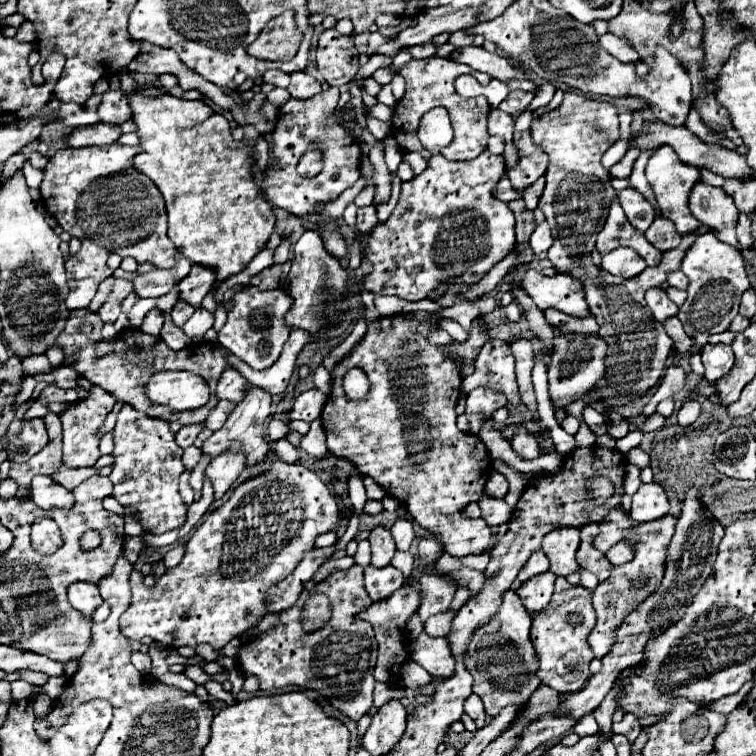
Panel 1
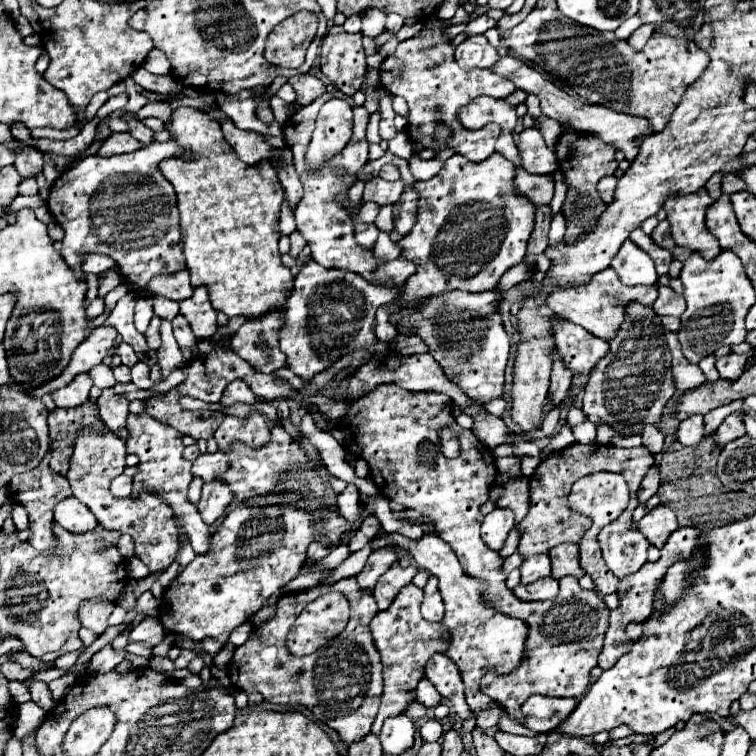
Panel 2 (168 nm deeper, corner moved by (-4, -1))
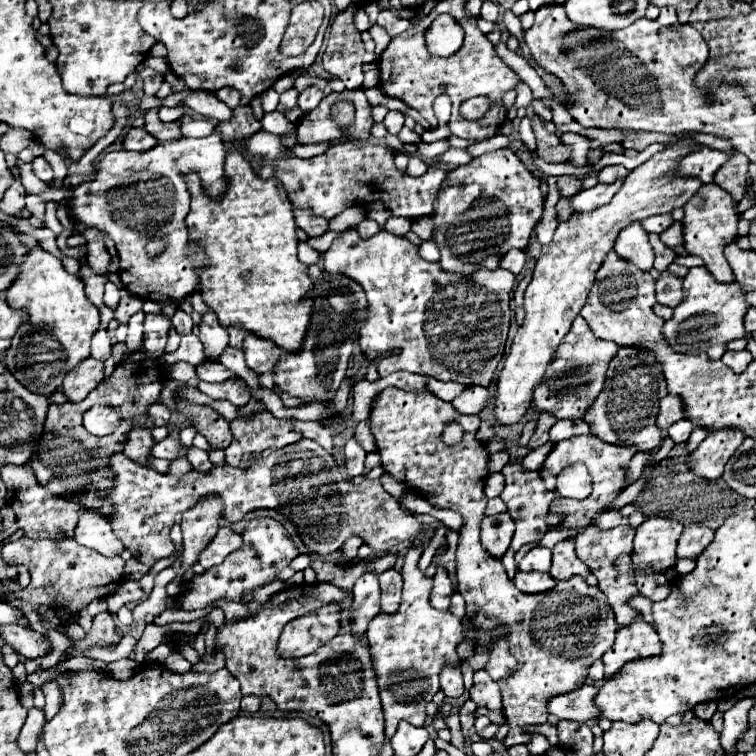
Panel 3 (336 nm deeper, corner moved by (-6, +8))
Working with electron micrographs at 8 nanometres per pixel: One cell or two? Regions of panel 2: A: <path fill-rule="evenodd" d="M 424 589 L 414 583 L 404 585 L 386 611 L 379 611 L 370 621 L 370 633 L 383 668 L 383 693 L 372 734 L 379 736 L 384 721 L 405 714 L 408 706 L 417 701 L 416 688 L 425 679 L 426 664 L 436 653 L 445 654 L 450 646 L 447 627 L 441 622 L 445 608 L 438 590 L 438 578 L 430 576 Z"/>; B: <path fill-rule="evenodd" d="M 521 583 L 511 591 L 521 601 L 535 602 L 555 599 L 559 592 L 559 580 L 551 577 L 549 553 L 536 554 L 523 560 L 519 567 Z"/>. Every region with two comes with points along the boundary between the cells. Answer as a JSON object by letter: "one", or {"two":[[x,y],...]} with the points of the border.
{"A":{"two":[[423,590],[420,613],[428,620],[440,622]]},"B":{"two":[[550,576],[537,578],[529,583],[520,583]]}}

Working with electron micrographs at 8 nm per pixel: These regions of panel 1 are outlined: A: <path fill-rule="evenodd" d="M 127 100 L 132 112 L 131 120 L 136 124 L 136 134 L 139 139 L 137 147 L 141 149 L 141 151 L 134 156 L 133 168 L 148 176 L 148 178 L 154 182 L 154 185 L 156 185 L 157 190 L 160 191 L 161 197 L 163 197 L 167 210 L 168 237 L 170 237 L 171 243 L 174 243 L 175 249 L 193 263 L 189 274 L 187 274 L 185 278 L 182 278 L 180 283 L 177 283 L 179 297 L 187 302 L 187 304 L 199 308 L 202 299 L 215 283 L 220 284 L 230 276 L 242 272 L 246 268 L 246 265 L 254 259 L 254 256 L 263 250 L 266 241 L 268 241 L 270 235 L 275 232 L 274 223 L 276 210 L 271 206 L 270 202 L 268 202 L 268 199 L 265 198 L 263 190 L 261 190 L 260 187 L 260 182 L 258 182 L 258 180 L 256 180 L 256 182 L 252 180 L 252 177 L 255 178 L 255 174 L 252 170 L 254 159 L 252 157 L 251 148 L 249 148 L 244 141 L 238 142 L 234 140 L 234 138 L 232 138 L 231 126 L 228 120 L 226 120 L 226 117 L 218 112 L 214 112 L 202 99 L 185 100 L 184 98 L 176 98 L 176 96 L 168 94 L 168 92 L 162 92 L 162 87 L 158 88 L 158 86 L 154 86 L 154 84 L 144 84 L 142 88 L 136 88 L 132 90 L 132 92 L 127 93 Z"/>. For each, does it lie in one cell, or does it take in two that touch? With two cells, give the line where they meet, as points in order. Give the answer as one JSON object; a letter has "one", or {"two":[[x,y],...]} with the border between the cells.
{"A":{"two":[[193,265],[198,264],[210,267],[214,272],[215,282]]}}

